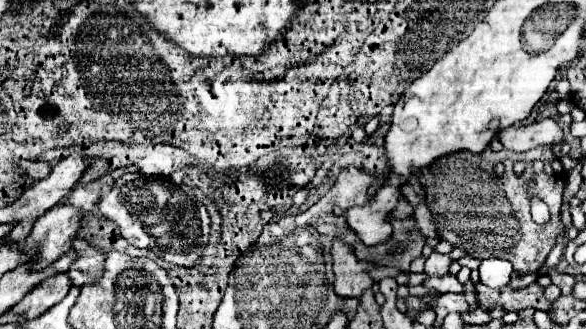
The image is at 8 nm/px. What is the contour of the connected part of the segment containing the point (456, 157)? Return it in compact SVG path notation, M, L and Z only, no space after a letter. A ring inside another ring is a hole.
M539 146L525 154L511 150L493 152L491 148L481 154L457 152L433 162L433 166L421 176L421 182L425 186L425 202L433 212L433 220L439 228L441 238L451 242L455 248L459 244L469 256L479 260L505 258L519 274L535 274L555 246L557 234L563 230L563 222L559 218L561 194L565 186L563 180L565 168L553 154L551 146ZM517 160L523 160L529 166L533 160L541 160L545 168L541 174L535 174L531 168L527 168L525 174L517 178L513 174L513 162ZM497 162L505 164L503 178L495 178L493 166ZM527 180L537 180L537 196L551 208L551 220L543 226L531 220L531 194L525 190Z

